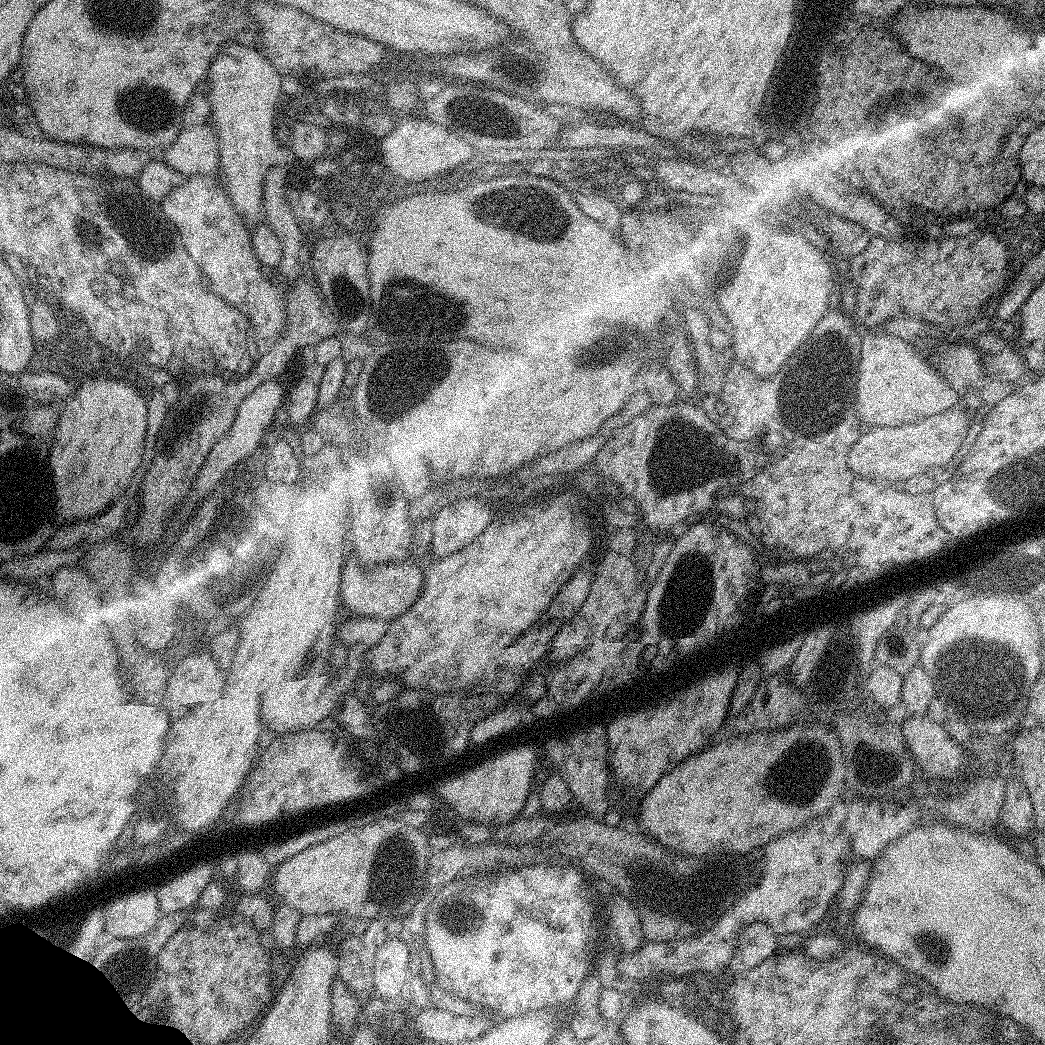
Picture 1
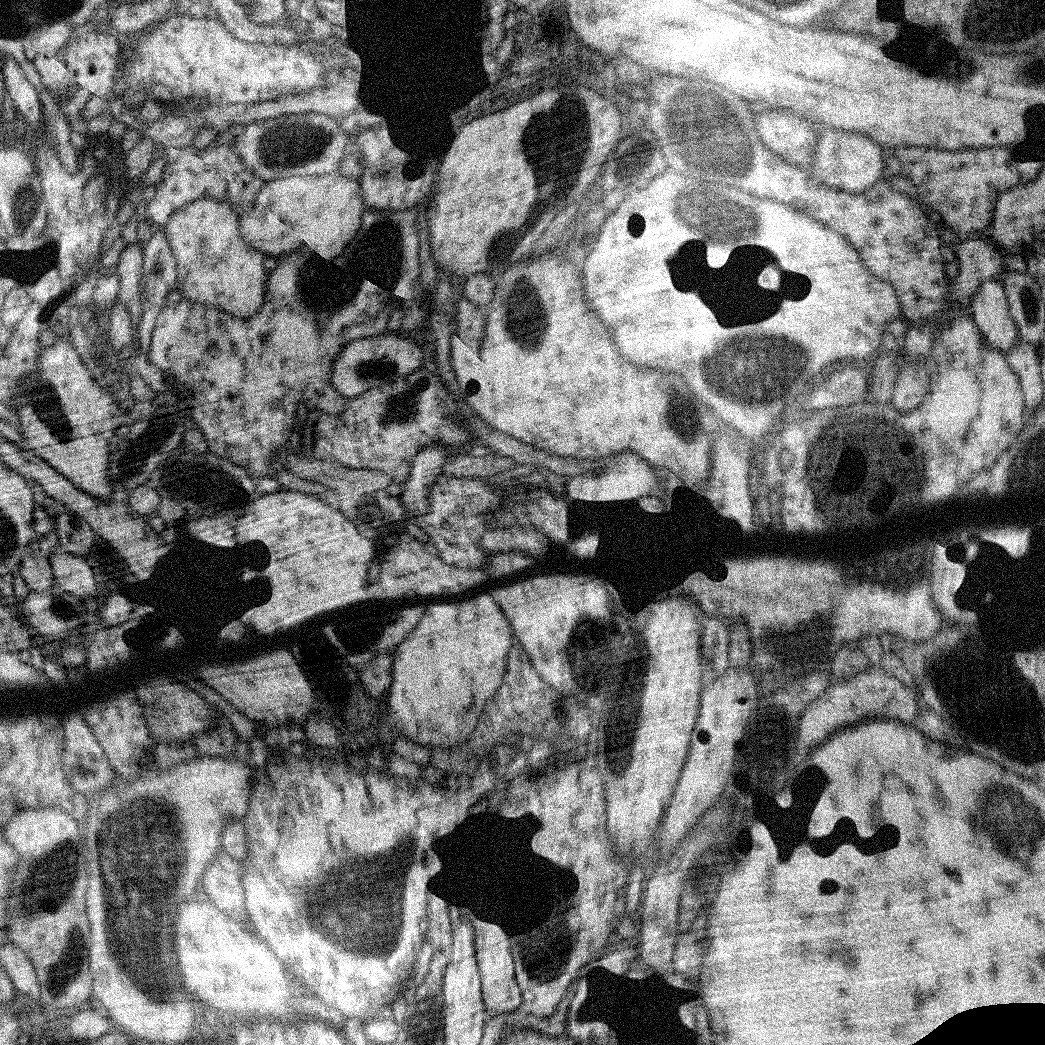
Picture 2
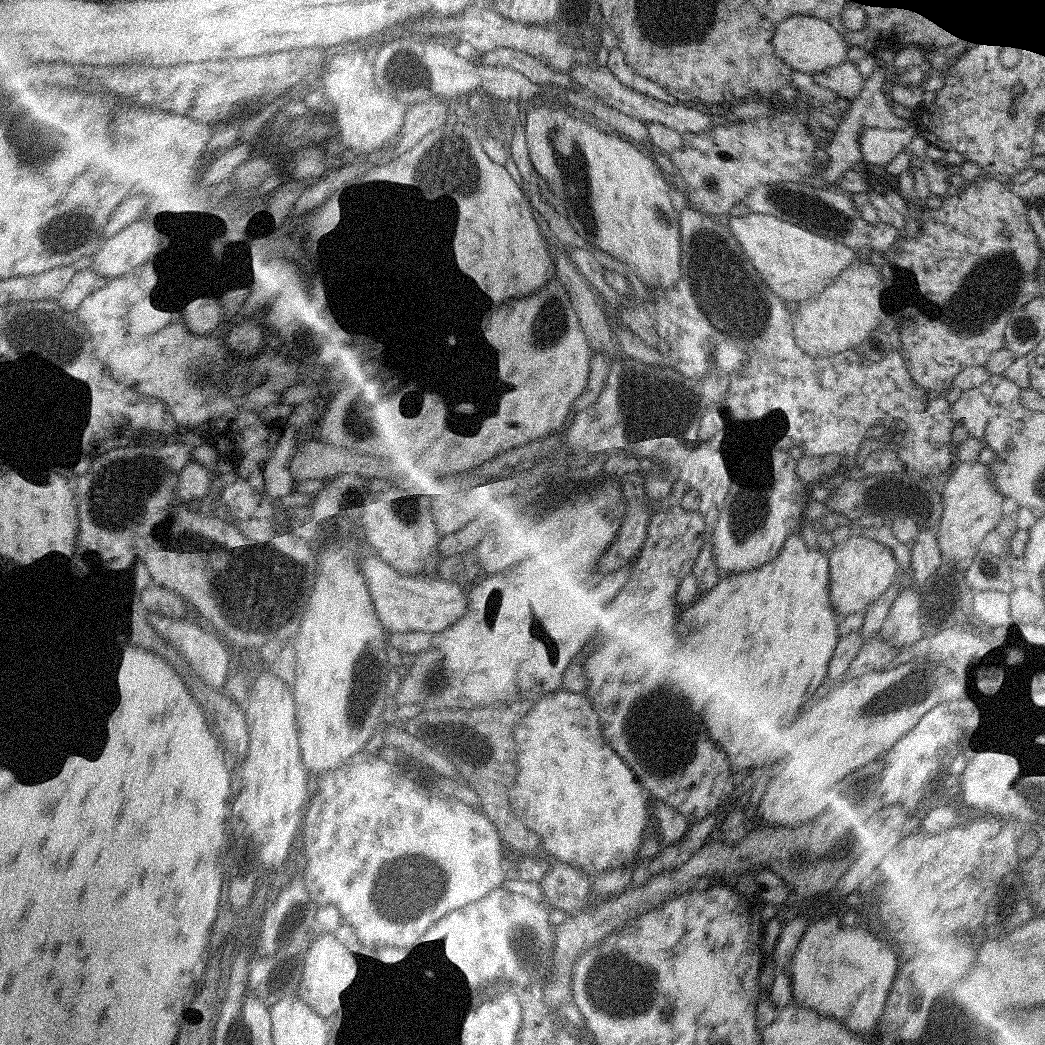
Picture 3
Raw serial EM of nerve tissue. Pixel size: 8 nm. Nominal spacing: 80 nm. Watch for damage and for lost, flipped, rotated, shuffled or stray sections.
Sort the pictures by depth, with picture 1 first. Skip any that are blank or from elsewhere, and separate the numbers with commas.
1, 3, 2

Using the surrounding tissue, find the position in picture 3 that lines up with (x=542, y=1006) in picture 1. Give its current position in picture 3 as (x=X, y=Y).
(x=725, y=1029)

